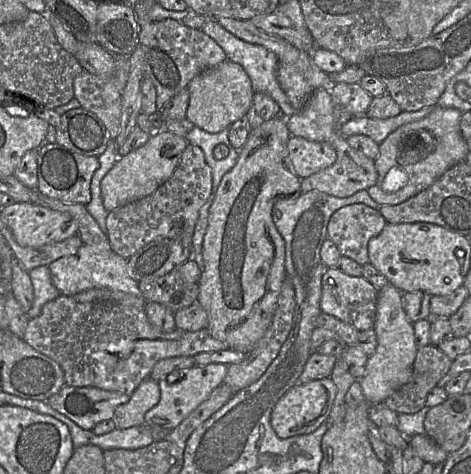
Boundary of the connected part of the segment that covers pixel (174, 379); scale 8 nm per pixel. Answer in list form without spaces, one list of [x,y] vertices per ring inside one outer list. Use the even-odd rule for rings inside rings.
[[[209,363],[195,365],[188,369],[171,372],[158,380],[160,400],[145,414],[145,424],[149,427],[161,427],[172,430],[177,427],[195,408],[207,400],[215,388],[223,384],[228,365],[223,363]]]

